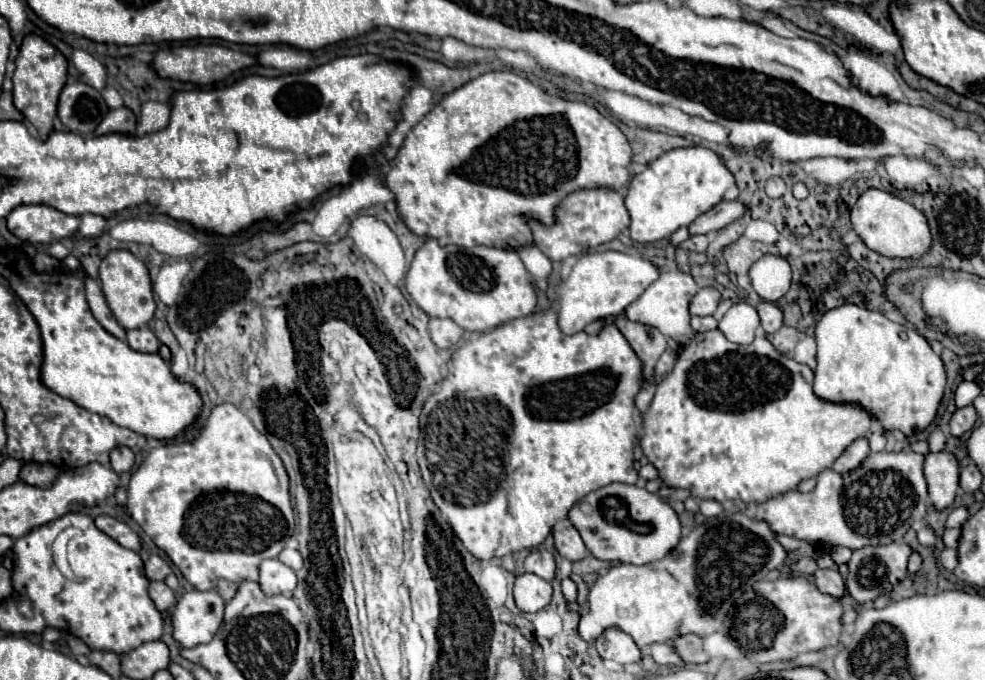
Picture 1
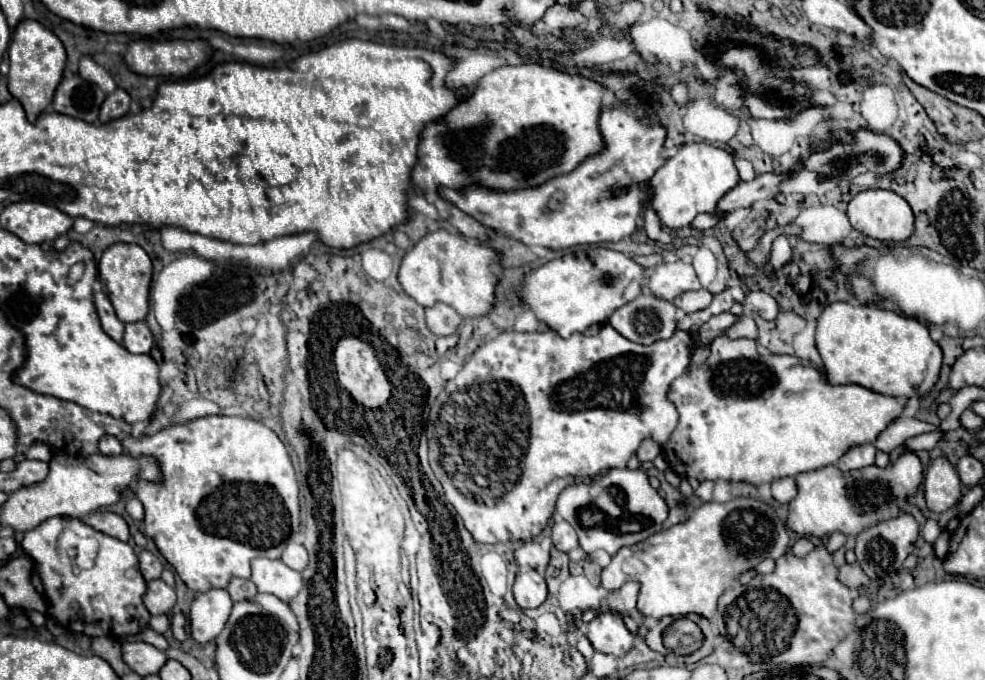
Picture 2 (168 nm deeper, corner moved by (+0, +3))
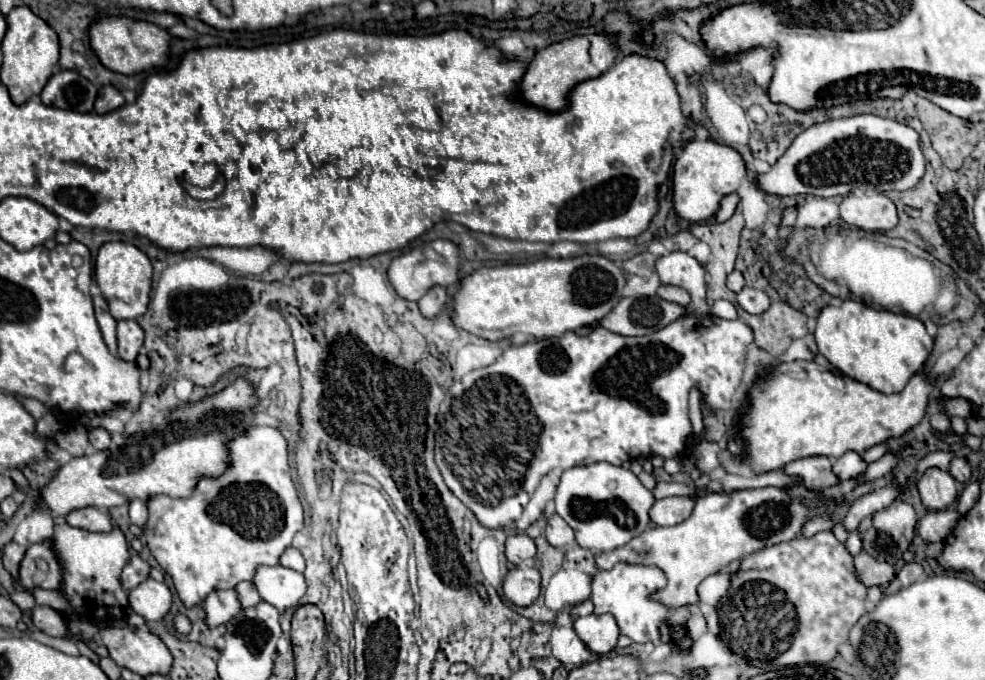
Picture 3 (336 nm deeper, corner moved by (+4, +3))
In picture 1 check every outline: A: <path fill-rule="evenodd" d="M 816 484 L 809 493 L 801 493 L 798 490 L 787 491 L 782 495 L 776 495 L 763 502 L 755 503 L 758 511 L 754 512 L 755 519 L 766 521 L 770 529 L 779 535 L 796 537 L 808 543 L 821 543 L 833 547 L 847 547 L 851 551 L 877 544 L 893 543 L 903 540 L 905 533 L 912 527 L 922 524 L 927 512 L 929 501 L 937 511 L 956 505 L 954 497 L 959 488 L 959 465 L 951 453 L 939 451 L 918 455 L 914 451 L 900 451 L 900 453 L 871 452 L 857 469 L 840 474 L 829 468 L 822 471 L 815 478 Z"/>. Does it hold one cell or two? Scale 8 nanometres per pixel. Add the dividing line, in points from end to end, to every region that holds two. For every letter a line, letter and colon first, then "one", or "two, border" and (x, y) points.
A: two, border (925, 456), (922, 472), (930, 500)

